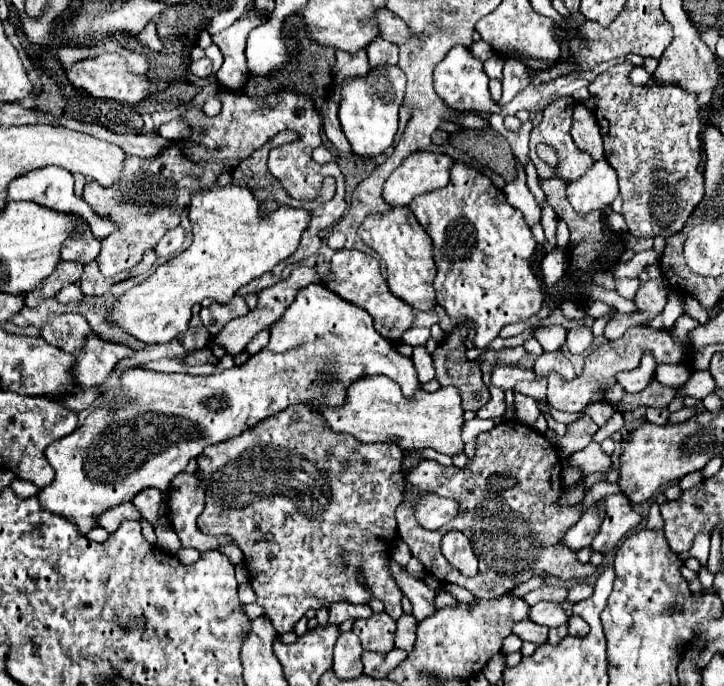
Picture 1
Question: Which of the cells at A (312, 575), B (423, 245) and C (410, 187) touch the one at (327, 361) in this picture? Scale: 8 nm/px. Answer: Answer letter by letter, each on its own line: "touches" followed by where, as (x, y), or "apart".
A: touches (253, 427)
B: apart
C: apart

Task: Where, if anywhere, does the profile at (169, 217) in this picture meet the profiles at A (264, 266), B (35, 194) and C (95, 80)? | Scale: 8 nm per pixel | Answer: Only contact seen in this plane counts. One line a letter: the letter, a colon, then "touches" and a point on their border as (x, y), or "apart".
A: touches (283, 259)
B: touches (101, 217)
C: apart

